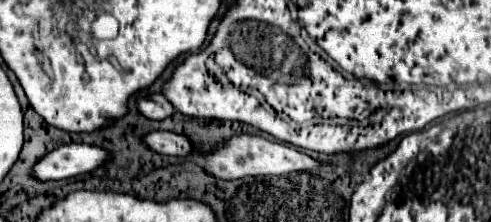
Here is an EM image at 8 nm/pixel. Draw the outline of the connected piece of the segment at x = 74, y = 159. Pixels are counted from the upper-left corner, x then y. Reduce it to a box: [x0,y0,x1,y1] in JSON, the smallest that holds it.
[34,143,112,181]

